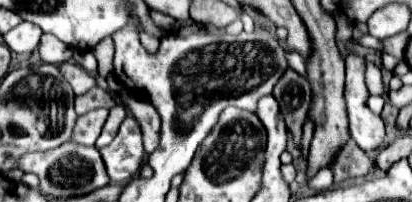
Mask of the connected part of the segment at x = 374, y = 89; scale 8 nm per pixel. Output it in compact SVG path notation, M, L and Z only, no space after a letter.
M366 61L365 82L371 96L381 96L386 103L390 103L388 94L384 94L381 69L369 61Z

